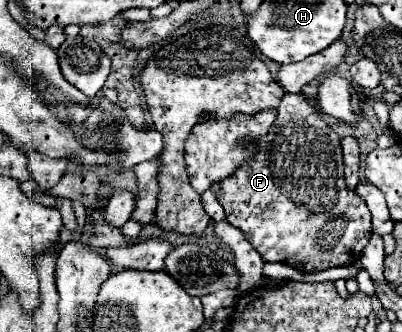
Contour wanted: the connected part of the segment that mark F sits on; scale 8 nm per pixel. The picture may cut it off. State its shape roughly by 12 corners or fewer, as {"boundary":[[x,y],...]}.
{"boundary":[[286,93],[218,199],[264,261],[352,265],[372,235],[336,131]]}

